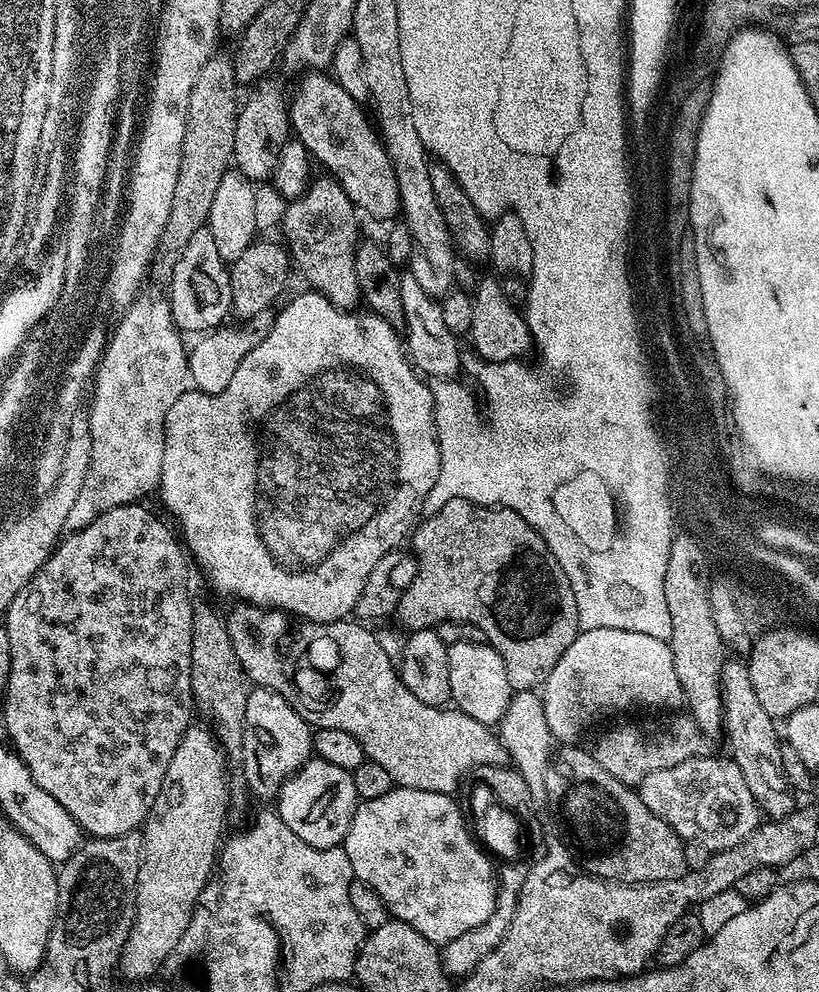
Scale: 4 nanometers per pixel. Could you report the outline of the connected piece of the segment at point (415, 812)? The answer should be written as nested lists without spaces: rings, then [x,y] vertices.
[[[394,786],[389,792],[382,794],[382,798],[360,800],[356,805],[356,813],[350,822],[350,830],[342,845],[346,858],[350,858],[353,877],[361,880],[366,886],[372,887],[381,896],[382,902],[395,919],[400,920],[403,924],[408,924],[414,930],[418,930],[418,934],[422,934],[422,938],[426,938],[437,946],[450,943],[454,938],[466,934],[466,930],[474,930],[474,926],[482,926],[482,922],[486,922],[486,918],[490,918],[490,914],[494,914],[494,906],[496,905],[497,869],[495,867],[492,869],[491,862],[486,857],[480,856],[481,845],[474,839],[469,825],[468,828],[464,825],[464,820],[460,817],[460,808],[452,799],[453,797],[446,792],[431,792],[430,790],[414,790],[413,788]]]

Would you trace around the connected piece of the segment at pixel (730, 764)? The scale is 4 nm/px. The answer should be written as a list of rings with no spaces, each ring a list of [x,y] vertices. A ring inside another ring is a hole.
[[[711,754],[695,756],[676,766],[652,771],[639,784],[638,791],[642,802],[646,803],[646,808],[662,817],[681,840],[685,842],[696,840],[709,853],[721,852],[723,849],[740,845],[764,820],[760,804],[753,798],[750,788],[746,785],[741,767],[731,758],[724,756],[722,758],[716,758]]]

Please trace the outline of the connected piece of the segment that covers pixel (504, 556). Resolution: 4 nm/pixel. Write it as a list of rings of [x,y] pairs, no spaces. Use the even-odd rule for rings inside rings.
[[[454,500],[446,502],[433,516],[424,516],[415,525],[410,544],[411,540],[410,548],[418,567],[414,582],[410,582],[402,594],[394,613],[395,619],[400,619],[399,627],[404,630],[435,629],[440,626],[436,624],[444,624],[447,620],[452,624],[477,624],[484,631],[483,639],[502,654],[506,678],[510,678],[512,689],[516,692],[539,689],[550,670],[554,670],[554,662],[566,654],[566,646],[570,646],[582,631],[574,590],[539,532],[511,508],[484,507],[466,500]]]

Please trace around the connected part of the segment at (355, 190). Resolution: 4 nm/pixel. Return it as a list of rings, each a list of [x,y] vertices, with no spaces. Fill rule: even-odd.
[[[305,71],[299,80],[296,93],[290,96],[288,109],[295,139],[306,148],[317,165],[320,163],[324,167],[321,169],[340,181],[350,202],[361,213],[369,212],[376,220],[395,221],[401,215],[398,178],[369,113],[367,116],[362,104],[323,71]]]

